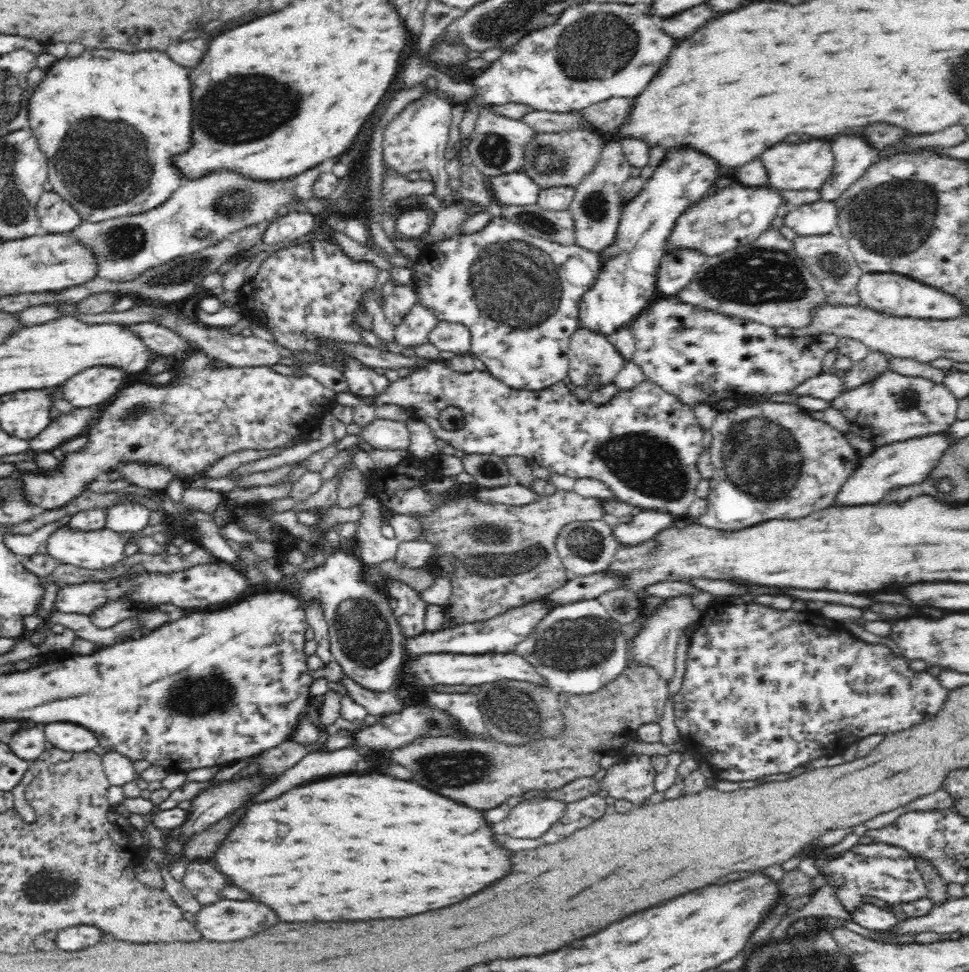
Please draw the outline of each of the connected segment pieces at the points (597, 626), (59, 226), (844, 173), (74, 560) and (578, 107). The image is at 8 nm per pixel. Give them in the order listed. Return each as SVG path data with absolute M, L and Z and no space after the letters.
M587 599L552 609L538 628L516 645L515 654L534 666L555 694L585 695L600 690L627 667L626 640L621 625L611 619L606 608L597 599Z
M43 192L36 212L42 228L48 233L70 233L83 224L78 211L57 192Z
M838 136L832 142L832 152L836 158L832 176L818 190L821 200L825 201L836 201L846 188L878 162L878 150L874 150L864 136Z
M63 525L50 535L46 545L49 555L60 564L72 564L72 566L88 570L104 570L126 558L125 546L127 543L126 539L122 537L122 533L108 529L108 527L93 531L72 531L70 527Z
M582 3L563 10L559 20L552 26L524 35L473 80L476 94L473 101L467 102L468 110L460 124L462 138L468 139L473 134L485 106L518 103L536 111L572 112L582 111L609 98L634 98L642 94L642 90L658 72L658 66L662 66L670 50L676 46L676 40L664 32L662 18L648 13L648 10L648 4Z

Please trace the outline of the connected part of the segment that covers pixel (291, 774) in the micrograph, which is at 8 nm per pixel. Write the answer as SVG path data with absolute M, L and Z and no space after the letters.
M352 748L314 751L302 758L296 766L275 777L276 782L269 784L268 788L264 792L260 792L250 804L272 800L272 798L288 792L292 786L298 786L310 778L350 772L350 770L354 770L354 766L360 760L362 760L362 756L356 749Z

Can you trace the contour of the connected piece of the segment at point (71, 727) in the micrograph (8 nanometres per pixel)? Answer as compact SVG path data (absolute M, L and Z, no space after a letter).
M54 722L44 725L43 732L48 742L66 752L86 752L99 745L98 736L80 724Z

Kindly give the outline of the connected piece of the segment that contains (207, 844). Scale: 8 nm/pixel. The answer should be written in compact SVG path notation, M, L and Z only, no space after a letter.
M245 808L230 814L222 822L213 824L204 832L194 835L185 844L185 857L187 859L206 859L210 857L216 848L222 844L222 840L228 836L228 832L234 828L234 822L238 822L245 813Z

